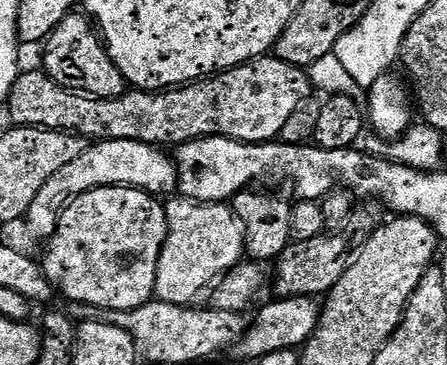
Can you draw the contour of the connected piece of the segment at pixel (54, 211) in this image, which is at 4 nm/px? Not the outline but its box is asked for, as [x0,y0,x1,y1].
[26,140,177,240]

